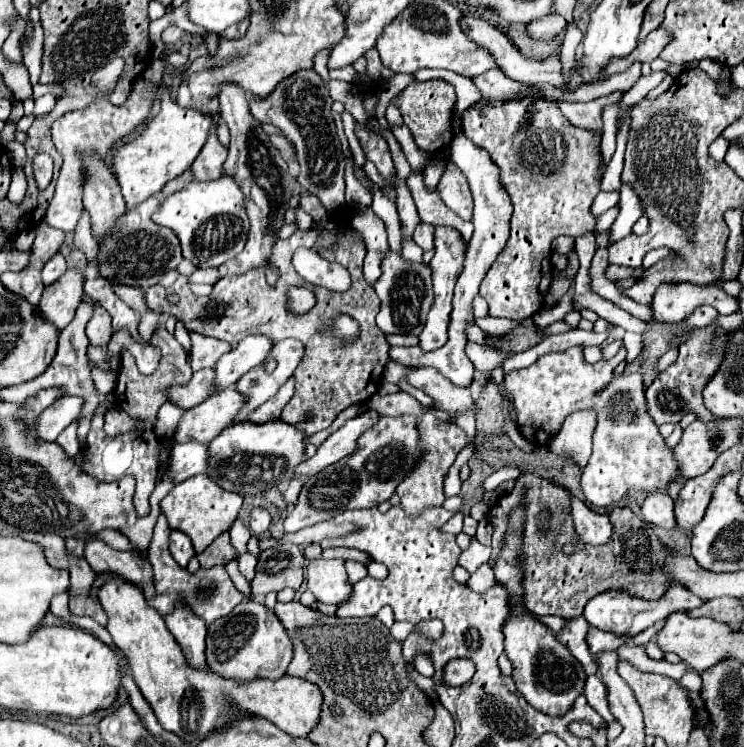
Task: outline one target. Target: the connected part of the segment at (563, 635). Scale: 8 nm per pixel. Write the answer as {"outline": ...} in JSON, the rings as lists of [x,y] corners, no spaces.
{"outline":[[[577,617],[577,619],[567,619],[565,627],[555,635],[557,641],[561,645],[565,645],[571,655],[585,667],[587,675],[597,673],[597,661],[593,659],[589,647],[587,647],[587,633],[589,633],[591,625],[585,621],[585,617]]]}

